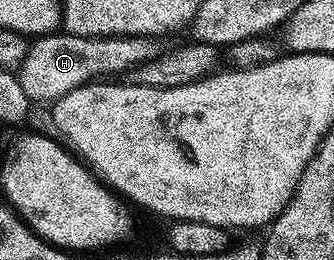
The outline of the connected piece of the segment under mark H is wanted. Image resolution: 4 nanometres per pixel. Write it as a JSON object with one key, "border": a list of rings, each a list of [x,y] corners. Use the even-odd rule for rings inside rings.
{"border":[[[69,34],[39,36],[33,41],[16,75],[24,94],[32,102],[53,102],[82,84],[99,78],[118,78],[138,64],[161,56],[164,45],[152,36],[72,36]]]}

